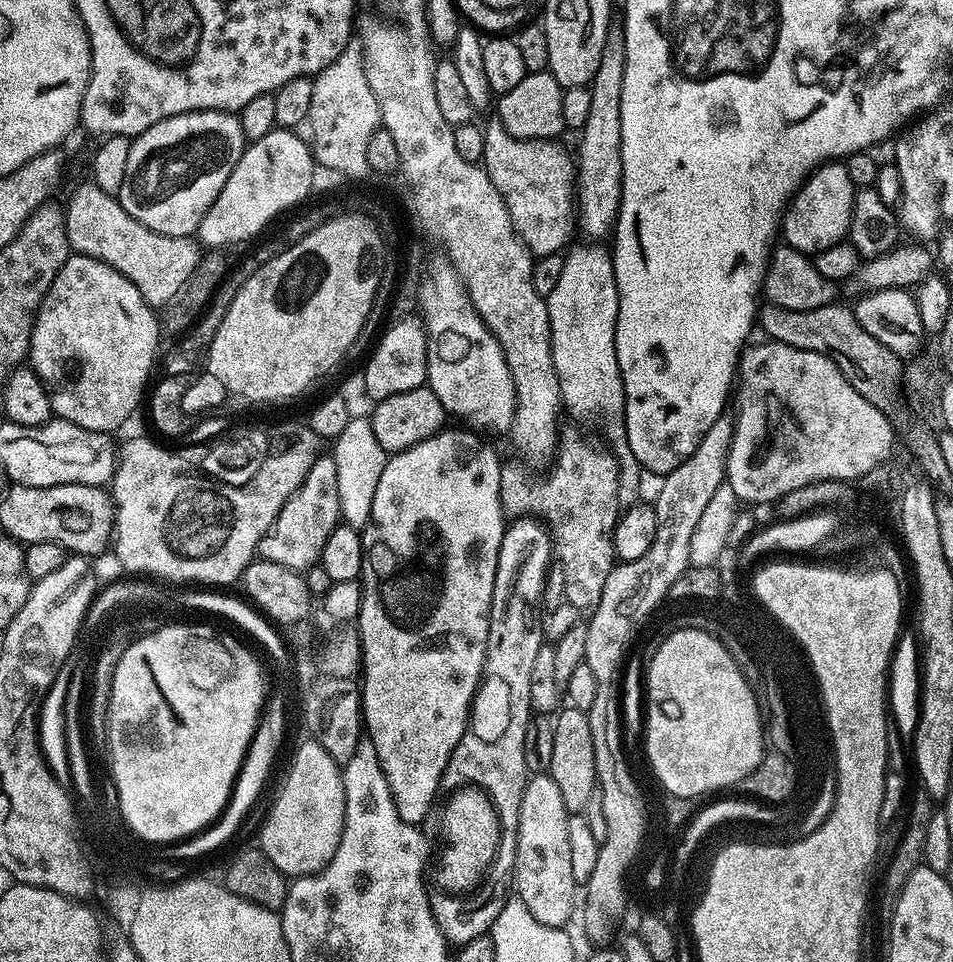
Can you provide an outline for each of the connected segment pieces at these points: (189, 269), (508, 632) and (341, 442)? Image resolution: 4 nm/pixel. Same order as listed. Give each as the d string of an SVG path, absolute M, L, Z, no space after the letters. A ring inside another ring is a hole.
M86 182L86 184L78 185L73 190L68 204L63 205L63 209L71 251L106 262L111 268L118 270L127 280L134 282L134 286L138 286L138 294L142 294L142 298L153 310L159 310L171 302L174 294L178 294L178 290L182 290L182 286L186 286L186 278L190 278L190 274L194 274L196 263L200 261L202 252L195 239L187 236L158 234L154 230L142 226L142 222L138 222L130 214L126 214L126 210L121 206L117 197L106 194L106 190L99 188L96 183Z
M516 518L516 521L509 523L504 530L504 537L502 538L502 546L498 554L498 570L494 578L494 594L492 595L492 605L490 606L490 614L488 615L488 641L486 642L486 658L484 659L484 675L480 682L480 687L476 689L476 699L472 701L472 711L468 718L468 729L462 734L462 738L458 742L458 746L454 750L454 754L450 758L450 762L444 771L444 778L442 781L443 787L449 790L459 789L461 786L471 786L481 790L488 796L489 802L493 804L494 810L497 812L498 822L500 823L500 837L498 838L498 846L496 856L493 858L486 872L483 874L483 879L480 880L478 887L471 894L456 895L456 894L437 894L431 897L432 913L434 914L438 926L444 932L445 940L451 942L453 945L461 946L470 942L471 939L476 939L479 936L485 935L491 929L492 924L498 918L498 914L502 910L504 901L509 899L510 889L513 887L512 871L514 870L514 858L518 854L518 810L522 810L522 794L526 790L530 773L526 766L526 758L524 757L524 743L526 742L526 726L529 720L534 715L534 709L530 702L530 669L534 667L534 658L538 654L538 650L546 642L544 634L544 626L542 623L542 616L539 611L536 612L532 609L532 603L536 600L536 591L542 588L542 584L535 580L532 576L540 576L540 578L547 577L550 571L550 565L554 559L554 545L549 529L543 528L536 520L520 520L524 518Z
M360 414L353 415L352 420L346 422L346 430L336 436L331 448L332 461L338 466L338 502L343 523L362 530L371 521L374 490L378 490L378 478L382 478L382 470L386 470L389 453L378 446L371 419L364 417L363 420Z

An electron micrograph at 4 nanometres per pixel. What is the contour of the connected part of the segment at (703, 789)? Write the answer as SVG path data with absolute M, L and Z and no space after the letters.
M700 626L678 629L674 633L665 635L663 639L664 641L657 646L656 653L653 654L652 661L648 664L648 760L652 763L653 774L660 779L661 786L665 788L664 792L674 797L699 798L698 796L704 796L707 792L728 788L731 784L739 785L758 768L760 760L766 753L766 747L764 747L766 733L762 727L762 715L760 716L760 708L756 705L756 696L752 693L747 678L740 673L741 665L731 657L719 638L712 636Z

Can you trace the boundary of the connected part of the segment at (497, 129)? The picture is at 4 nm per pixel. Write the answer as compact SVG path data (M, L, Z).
M498 118L483 121L484 141L486 150L482 167L484 173L494 182L496 189L502 194L502 198L508 207L508 213L512 219L512 225L516 227L516 233L520 235L524 245L528 247L533 257L555 256L561 251L560 247L568 240L572 228L574 232L574 179L576 169L570 152L560 145L560 142L541 140L519 140L514 138L502 126Z

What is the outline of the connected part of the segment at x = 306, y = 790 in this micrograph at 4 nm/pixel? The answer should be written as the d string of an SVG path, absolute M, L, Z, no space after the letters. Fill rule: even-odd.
M305 739L305 744L296 748L292 756L292 765L288 768L288 777L260 828L260 851L278 866L278 870L289 878L312 876L315 872L321 872L332 861L338 850L340 835L344 829L344 774L341 765L326 751L317 740Z

